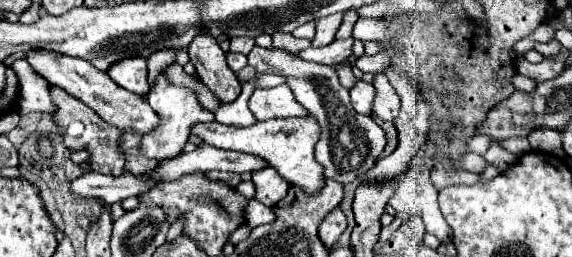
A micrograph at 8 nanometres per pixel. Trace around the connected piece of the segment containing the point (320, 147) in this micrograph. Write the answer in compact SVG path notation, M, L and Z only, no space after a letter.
M259 45L251 49L249 65L257 69L257 73L275 73L285 77L295 99L319 121L321 137L315 147L315 159L323 165L327 179L345 185L355 181L359 175L365 175L375 165L379 153L385 147L385 131L371 117L359 115L351 107L349 91L339 83L333 67L313 65L297 55L289 55L285 49L265 49Z

